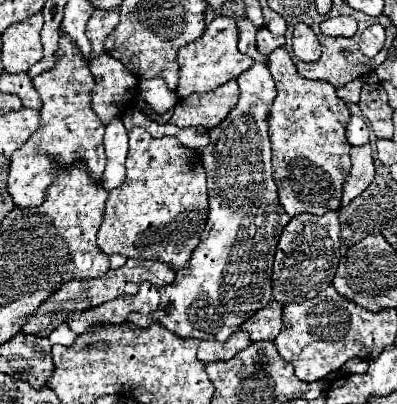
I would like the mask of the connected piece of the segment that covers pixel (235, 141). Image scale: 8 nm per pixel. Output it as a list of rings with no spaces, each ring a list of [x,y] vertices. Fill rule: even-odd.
[[[254,63],[250,69],[246,69],[240,77],[238,77],[238,85],[240,85],[240,101],[236,103],[236,107],[230,111],[230,115],[226,117],[224,125],[220,123],[218,127],[214,127],[210,131],[210,145],[202,151],[202,165],[204,165],[204,171],[206,171],[206,177],[208,177],[208,195],[210,195],[210,209],[208,209],[208,221],[206,221],[206,227],[200,235],[200,243],[198,247],[194,249],[194,255],[190,257],[188,265],[178,269],[176,273],[176,279],[174,283],[170,285],[162,285],[158,291],[160,291],[160,303],[166,307],[168,303],[172,303],[172,311],[164,315],[164,307],[162,309],[156,309],[154,313],[148,313],[148,315],[142,315],[142,313],[130,313],[126,321],[138,325],[138,327],[148,327],[152,321],[158,321],[162,323],[168,331],[172,331],[174,335],[178,337],[196,337],[196,339],[216,339],[216,341],[226,341],[230,337],[232,331],[236,331],[246,319],[250,319],[250,315],[254,315],[254,311],[266,307],[266,303],[272,301],[272,289],[270,289],[270,275],[272,275],[272,259],[274,259],[274,251],[276,251],[276,243],[278,243],[278,237],[282,233],[282,229],[286,227],[286,223],[290,221],[290,215],[282,209],[280,201],[278,201],[278,193],[276,193],[276,183],[272,179],[272,165],[270,165],[270,139],[268,139],[268,113],[270,113],[270,107],[272,107],[272,101],[274,101],[274,95],[276,95],[276,89],[274,89],[274,79],[272,79],[272,73],[270,73],[270,67],[266,63]]]

